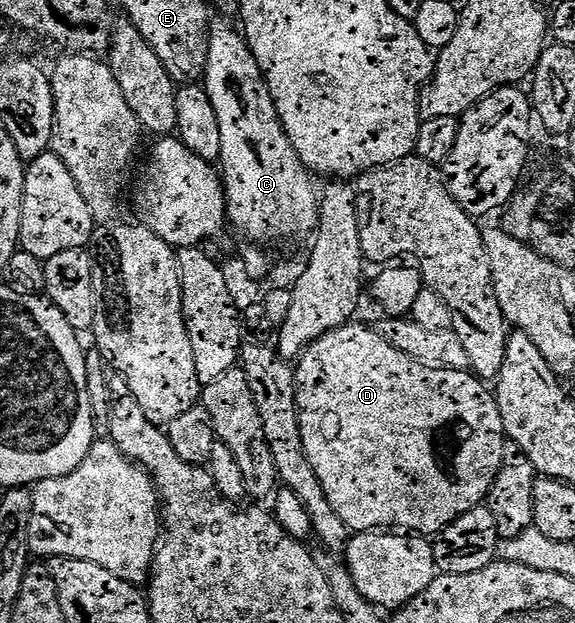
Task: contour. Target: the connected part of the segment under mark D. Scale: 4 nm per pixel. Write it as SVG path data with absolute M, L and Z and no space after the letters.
M349 321L344 326L328 331L321 339L315 339L299 356L294 367L296 380L296 420L300 422L301 443L304 455L313 467L333 513L341 519L352 533L372 533L376 523L376 487L380 487L380 495L384 495L384 511L392 511L392 519L396 519L396 529L402 523L408 523L408 533L421 537L432 537L444 527L450 526L456 519L456 511L462 514L481 506L489 498L496 475L500 472L506 454L506 436L500 410L496 404L496 396L491 390L483 387L481 380L471 370L455 371L454 369L434 369L414 361L406 353L394 349L380 335L379 330L363 327L357 321Z

